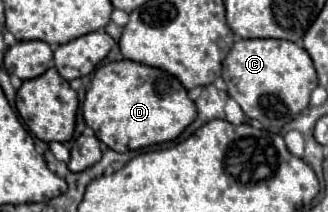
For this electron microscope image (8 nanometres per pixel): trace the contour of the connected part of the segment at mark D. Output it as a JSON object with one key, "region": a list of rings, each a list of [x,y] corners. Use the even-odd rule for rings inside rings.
{"region":[[[120,60],[96,68],[82,114],[98,140],[116,152],[128,152],[176,140],[194,122],[196,104],[188,98],[186,88],[176,76],[164,76],[158,68]]]}

